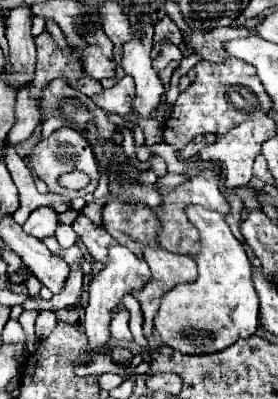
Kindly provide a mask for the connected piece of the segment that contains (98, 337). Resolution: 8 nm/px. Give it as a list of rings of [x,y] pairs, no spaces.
[[[112,243],[108,247],[108,263],[104,265],[102,271],[98,271],[98,275],[94,275],[90,279],[90,299],[88,299],[88,305],[86,305],[86,319],[84,319],[84,333],[88,337],[88,351],[96,351],[98,355],[84,367],[80,367],[76,371],[76,375],[102,375],[102,373],[118,373],[118,375],[124,375],[126,379],[132,377],[132,369],[120,369],[108,355],[108,337],[110,337],[110,331],[108,331],[108,323],[110,323],[110,311],[120,305],[120,299],[124,293],[130,293],[132,289],[140,289],[142,285],[146,285],[146,281],[150,279],[150,267],[148,263],[134,255],[126,245],[122,243]]]

